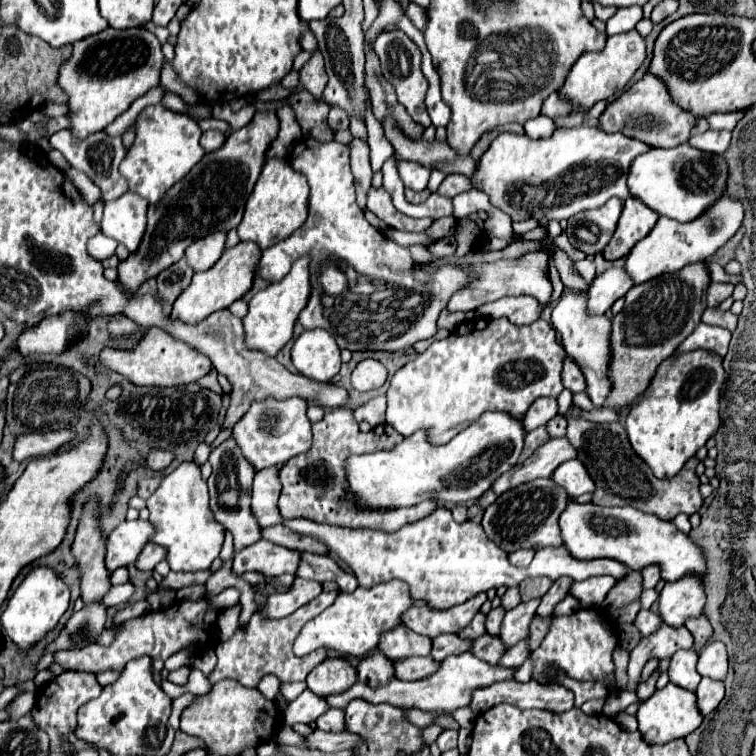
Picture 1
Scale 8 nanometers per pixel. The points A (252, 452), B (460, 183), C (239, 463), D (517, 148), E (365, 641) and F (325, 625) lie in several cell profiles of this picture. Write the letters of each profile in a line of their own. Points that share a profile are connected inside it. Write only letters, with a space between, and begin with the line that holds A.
A
B
C
D
E F

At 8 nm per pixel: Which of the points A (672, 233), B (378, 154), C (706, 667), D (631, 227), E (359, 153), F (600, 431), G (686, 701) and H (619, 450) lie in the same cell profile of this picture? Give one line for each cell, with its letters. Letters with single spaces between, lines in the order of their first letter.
A
B
C
D
E
F H
G

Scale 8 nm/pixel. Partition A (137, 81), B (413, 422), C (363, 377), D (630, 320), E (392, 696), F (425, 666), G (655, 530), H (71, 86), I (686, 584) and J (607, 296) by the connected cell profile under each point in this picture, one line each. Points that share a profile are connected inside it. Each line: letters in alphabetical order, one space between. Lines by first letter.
A H
B
C
D
E
F
G
I
J

